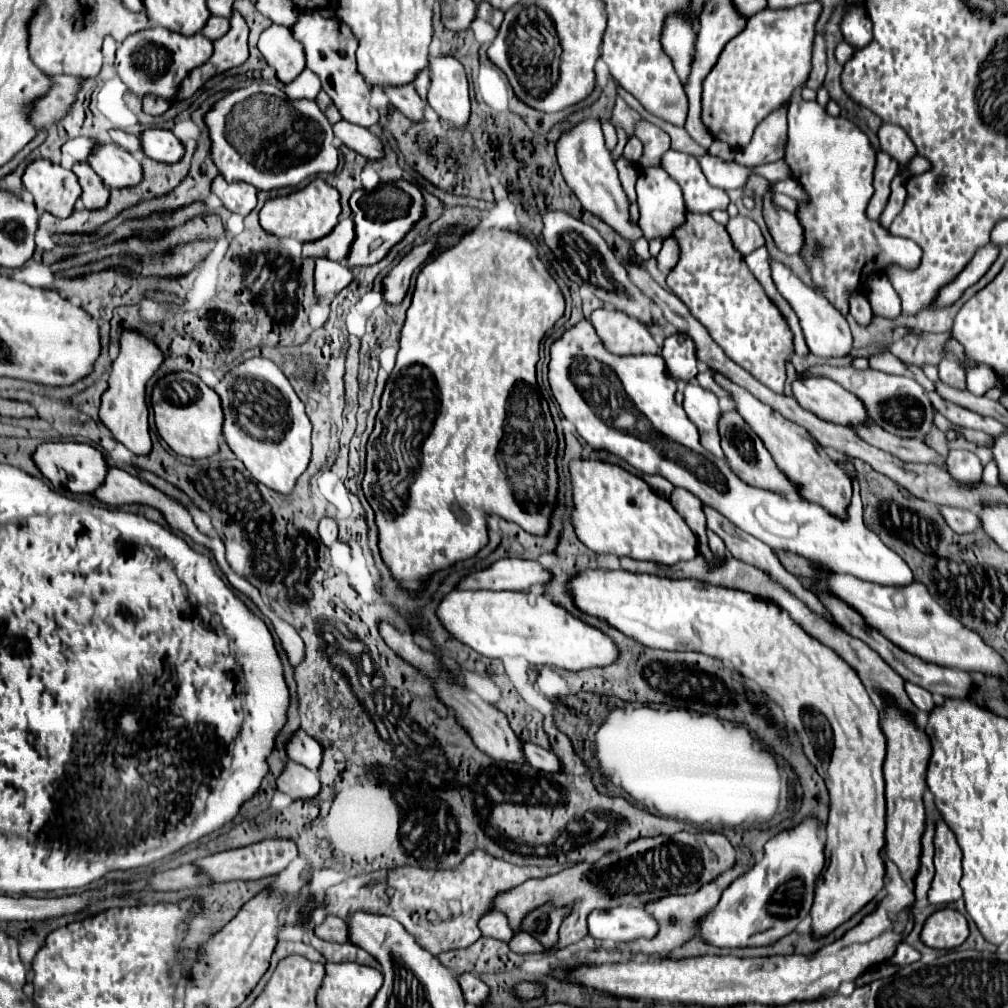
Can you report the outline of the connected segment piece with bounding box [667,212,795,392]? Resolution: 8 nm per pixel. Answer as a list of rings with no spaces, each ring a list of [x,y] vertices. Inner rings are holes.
[[[687,214],[683,226],[673,230],[681,252],[677,266],[667,276],[669,290],[707,328],[723,352],[773,392],[783,392],[785,366],[793,358],[791,328],[779,308],[767,298],[763,286],[747,268],[741,252],[733,246],[725,226],[709,214]]]

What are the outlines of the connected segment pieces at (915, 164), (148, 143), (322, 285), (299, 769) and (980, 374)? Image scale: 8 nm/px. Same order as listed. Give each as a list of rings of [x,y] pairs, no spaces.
[[[915,156],[915,158],[911,158],[907,162],[907,168],[901,168],[899,170],[899,174],[901,176],[905,176],[905,174],[921,174],[925,170],[929,170],[929,162],[923,156]]]
[[[147,128],[139,136],[143,154],[157,160],[157,162],[167,162],[173,164],[183,156],[183,144],[163,128]]]
[[[327,258],[315,260],[315,296],[319,302],[339,294],[351,280],[353,274],[347,266],[331,262]]]
[[[289,760],[283,774],[277,778],[277,788],[289,794],[291,800],[311,800],[319,794],[321,782],[315,772]]]
[[[975,364],[975,366],[965,366],[965,376],[967,376],[967,390],[971,394],[985,394],[989,388],[995,386],[997,376],[987,364]]]

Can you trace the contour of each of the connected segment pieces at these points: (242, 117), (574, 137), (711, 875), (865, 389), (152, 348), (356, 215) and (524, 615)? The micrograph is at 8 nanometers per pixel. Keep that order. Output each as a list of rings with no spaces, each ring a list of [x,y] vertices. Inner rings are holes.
[[[253,84],[247,88],[239,88],[235,92],[227,92],[203,116],[211,142],[209,154],[215,166],[219,168],[219,174],[227,182],[243,180],[253,184],[257,190],[275,190],[275,188],[299,186],[307,178],[321,172],[333,172],[339,164],[339,152],[333,146],[331,124],[325,118],[325,114],[319,112],[317,102],[293,100],[291,106],[289,100],[285,98],[257,94],[257,92],[261,92],[261,88],[259,86],[255,88]],[[237,96],[243,98],[241,104],[237,104]],[[301,142],[305,142],[305,146],[299,146]]]
[[[585,118],[577,126],[565,130],[557,142],[557,162],[561,166],[567,186],[575,192],[585,210],[597,214],[609,226],[613,226],[625,240],[633,242],[641,236],[637,224],[629,224],[629,204],[627,196],[617,178],[617,168],[605,146],[601,124],[595,118]]]
[[[679,832],[673,836],[653,836],[653,838],[639,838],[635,842],[629,842],[621,850],[611,850],[603,854],[597,862],[579,862],[575,866],[569,866],[557,874],[551,874],[547,878],[531,878],[529,882],[523,882],[507,894],[499,894],[495,898],[495,906],[491,910],[505,910],[511,928],[515,930],[509,948],[517,954],[527,952],[541,952],[545,950],[537,938],[533,938],[529,932],[523,930],[523,918],[543,906],[543,904],[555,904],[555,906],[567,906],[571,908],[571,914],[565,916],[559,932],[559,944],[553,950],[565,948],[569,944],[579,942],[589,934],[587,930],[587,916],[595,908],[609,908],[615,904],[631,904],[631,906],[645,906],[651,902],[657,902],[665,896],[673,894],[693,894],[705,884],[713,882],[719,874],[733,868],[735,862],[735,848],[729,844],[729,840],[721,834],[703,832],[703,834],[687,834]]]
[[[813,366],[807,370],[809,376],[829,376],[831,380],[839,382],[843,388],[859,396],[869,412],[869,416],[887,432],[903,438],[925,438],[933,428],[933,416],[935,408],[923,390],[921,384],[917,384],[911,376],[891,376],[883,374],[879,370],[857,370],[853,366],[849,368],[833,368],[833,366]]]
[[[123,330],[121,350],[113,362],[109,388],[101,396],[99,418],[111,430],[113,438],[135,454],[147,454],[151,450],[149,424],[147,424],[149,408],[145,402],[145,388],[149,378],[159,370],[163,362],[165,362],[165,354],[159,350],[155,340],[151,340],[145,334],[139,334],[139,330]]]
[[[407,180],[383,182],[373,192],[357,190],[353,192],[349,204],[351,204],[353,222],[355,222],[355,242],[351,244],[351,254],[347,254],[345,258],[349,268],[377,264],[389,252],[389,248],[395,246],[411,230],[411,226],[423,216],[423,196],[419,188]],[[371,238],[375,244],[373,250],[371,250]]]
[[[455,590],[447,594],[437,610],[443,626],[463,644],[471,646],[479,654],[487,658],[507,658],[507,656],[523,656],[529,664],[553,664],[565,670],[583,670],[591,666],[609,666],[619,656],[619,646],[613,642],[609,634],[603,630],[583,622],[581,618],[567,612],[563,606],[555,604],[549,596],[537,594],[531,596],[527,592],[511,592],[511,590]]]

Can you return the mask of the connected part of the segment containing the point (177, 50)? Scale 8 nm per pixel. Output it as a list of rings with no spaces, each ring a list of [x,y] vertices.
[[[149,26],[147,30],[139,30],[139,34],[129,34],[117,48],[115,70],[123,84],[137,96],[145,98],[147,94],[155,94],[161,98],[173,98],[183,82],[183,78],[213,54],[213,44],[203,34],[183,36],[175,34],[161,26]]]

